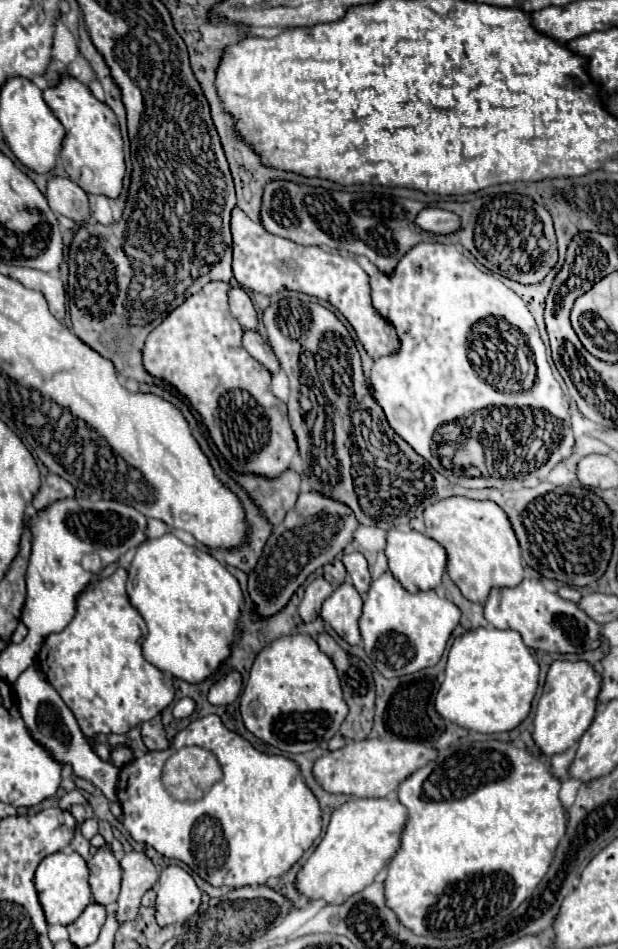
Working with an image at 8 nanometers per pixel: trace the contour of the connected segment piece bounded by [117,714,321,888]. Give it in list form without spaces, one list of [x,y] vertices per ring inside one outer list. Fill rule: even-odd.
[[[215,714],[193,720],[187,728],[177,732],[167,750],[147,752],[145,756],[133,758],[121,766],[117,798],[123,810],[123,826],[133,840],[153,846],[167,858],[185,862],[195,874],[213,886],[241,888],[251,884],[265,884],[269,878],[279,878],[321,834],[319,802],[311,788],[305,784],[299,764],[285,756],[269,756],[255,750],[245,738],[225,728],[221,718]],[[183,746],[201,746],[213,752],[223,768],[223,778],[197,802],[175,800],[161,782],[161,768],[165,760]]]

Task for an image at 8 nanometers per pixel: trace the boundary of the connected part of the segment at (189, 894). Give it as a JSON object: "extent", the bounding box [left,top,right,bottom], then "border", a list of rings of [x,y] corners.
{"extent":[157,866,201,926],"border":[[[167,866],[161,870],[159,890],[157,890],[157,922],[167,926],[173,922],[185,922],[197,912],[201,904],[201,890],[189,872],[181,866]]]}

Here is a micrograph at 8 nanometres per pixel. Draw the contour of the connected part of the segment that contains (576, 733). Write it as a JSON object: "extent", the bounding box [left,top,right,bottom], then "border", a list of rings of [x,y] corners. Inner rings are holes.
{"extent":[533,660,601,756],"border":[[[563,660],[553,662],[533,718],[535,726],[533,740],[541,750],[541,754],[555,756],[569,750],[575,742],[579,742],[583,732],[593,722],[599,688],[601,688],[601,676],[597,676],[587,662],[563,662]]]}

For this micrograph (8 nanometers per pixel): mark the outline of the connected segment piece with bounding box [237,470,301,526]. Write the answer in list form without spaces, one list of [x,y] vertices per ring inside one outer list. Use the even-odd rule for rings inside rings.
[[[287,470],[275,480],[251,474],[251,476],[237,476],[237,482],[257,504],[257,508],[265,514],[269,524],[277,526],[297,502],[301,478],[297,472]]]

